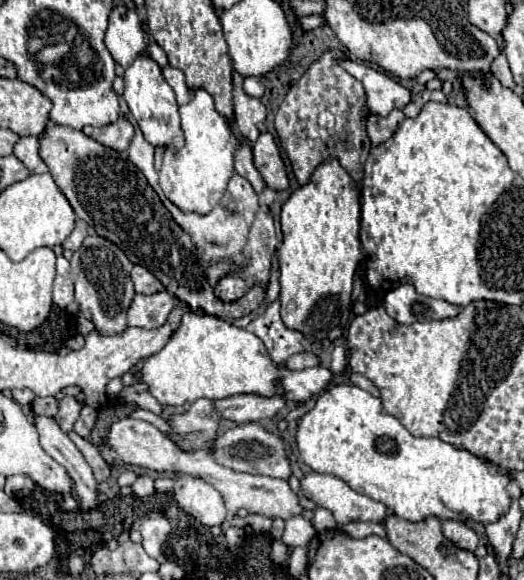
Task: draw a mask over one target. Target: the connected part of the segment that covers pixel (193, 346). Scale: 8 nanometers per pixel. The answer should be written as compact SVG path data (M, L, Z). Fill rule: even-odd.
M192 312L182 318L182 326L168 344L144 362L142 374L150 394L162 406L186 406L198 398L218 400L234 394L258 394L266 398L280 394L286 402L304 402L320 394L332 378L332 372L322 366L290 370L286 364L274 364L262 340L252 332L236 328L218 316Z

